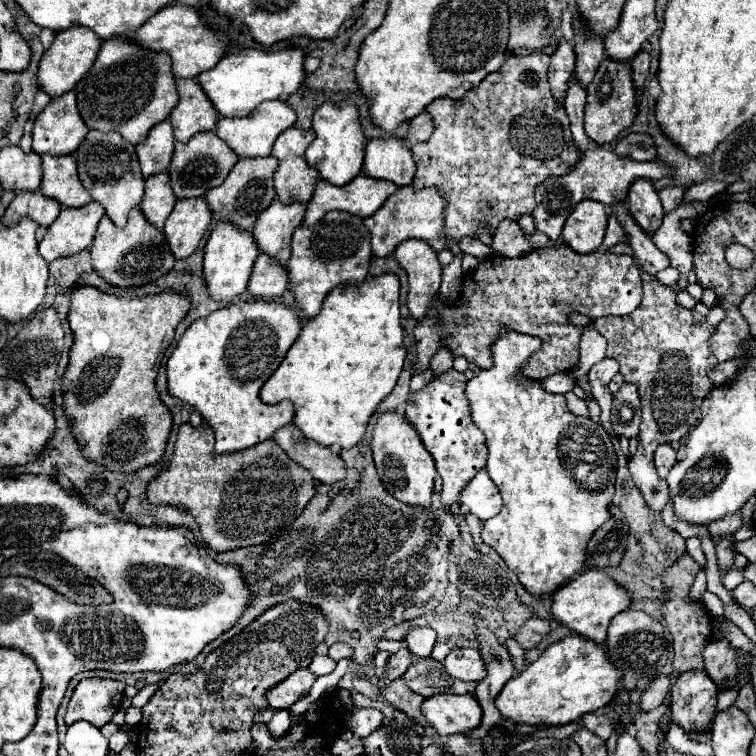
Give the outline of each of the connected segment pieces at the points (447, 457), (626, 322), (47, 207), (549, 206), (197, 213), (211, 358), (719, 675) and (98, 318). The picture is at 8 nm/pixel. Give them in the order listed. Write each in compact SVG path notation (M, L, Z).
M450 370L448 374L442 374L434 378L426 388L418 392L410 392L406 402L406 418L412 422L412 426L418 430L426 450L432 454L436 462L436 470L444 480L440 498L442 506L446 510L452 510L452 506L460 504L460 492L464 486L486 466L486 440L484 434L476 428L470 416L468 398L464 394L466 376Z
M642 272L642 286L644 298L632 314L596 318L594 328L608 340L606 356L618 360L624 380L638 386L642 424L638 450L628 462L628 468L650 510L660 512L668 502L668 482L657 474L654 452L662 442L680 440L698 422L698 402L712 388L706 368L716 366L716 358L712 358L708 346L708 338L716 332L716 326L710 326L706 316L682 308L676 292L646 272Z
M38 190L24 192L24 194L16 194L16 198L10 202L2 222L6 226L14 226L18 222L18 218L28 216L38 226L48 228L58 218L60 208L62 206L58 202L52 202L52 198L44 198L44 194L38 194Z
M590 148L590 150L584 152L582 160L578 162L578 166L570 174L548 178L536 188L536 208L532 212L534 224L540 232L548 234L552 240L558 240L568 214L576 208L578 202L582 202L586 198L598 200L606 206L610 206L612 202L624 202L626 196L628 196L630 184L636 182L638 178L656 182L664 176L674 176L672 166L668 166L666 162L660 162L660 160L636 162L636 160L630 160L630 158L620 158L618 154L614 154L614 150L604 150L604 172L602 172L602 164L600 164L598 156L592 154L592 148Z
M204 198L178 200L164 224L166 240L176 260L188 258L208 232L212 210Z
M250 300L250 302L234 302L226 308L220 308L192 322L188 330L182 334L176 350L168 358L168 390L178 400L200 410L202 418L214 428L218 454L232 454L250 448L254 444L260 444L268 440L278 428L294 420L292 402L284 400L278 404L266 404L260 400L260 388L270 378L270 374L276 372L288 348L300 336L300 330L302 322L294 308L288 308L280 302Z
M712 638L708 646L704 646L704 668L708 670L710 678L724 688L738 686L738 660L736 650L724 638Z
M78 286L72 294L72 302L70 302L70 314L68 314L68 322L70 328L74 332L74 344L70 348L70 364L66 368L64 380L62 380L62 390L64 390L64 410L66 410L66 418L72 420L72 430L74 436L78 440L78 444L82 446L82 452L88 460L94 460L102 466L106 466L108 470L116 470L116 472L136 472L144 466L156 464L162 454L164 454L164 446L168 442L170 430L172 430L172 412L166 408L166 404L160 400L158 390L156 390L156 376L164 358L166 348L170 346L170 342L174 340L174 330L180 324L180 320L184 320L184 316L190 310L190 298L186 292L178 292L178 290L164 290L160 294L152 294L152 296L144 296L144 298L118 298L112 294L104 294L102 290L94 288L94 286Z

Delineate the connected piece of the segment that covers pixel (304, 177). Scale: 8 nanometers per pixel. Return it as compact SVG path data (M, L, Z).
M288 128L278 136L272 154L280 162L274 174L274 186L282 202L308 202L312 198L320 176L318 170L308 166L304 152L314 138L316 134L312 130L300 128Z

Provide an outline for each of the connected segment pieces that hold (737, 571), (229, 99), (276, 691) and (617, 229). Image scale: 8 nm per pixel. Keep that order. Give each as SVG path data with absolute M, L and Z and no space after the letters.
M732 568L728 574L724 574L724 578L722 578L722 582L724 582L724 588L726 590L734 590L740 582L744 582L744 576L742 576L742 572L744 572L744 568Z
M244 48L240 52L228 52L212 70L202 72L196 80L212 100L220 116L248 116L260 102L286 98L294 94L306 80L304 50L288 48L280 52L266 52L256 48Z
M308 668L296 670L290 678L286 678L284 682L280 682L272 690L268 690L268 694L266 694L268 704L272 708L276 708L276 710L290 708L294 702L298 702L302 698L302 694L304 696L308 694L308 690L312 688L314 680L316 680L316 676Z
M610 214L610 218L608 218L608 228L606 228L606 238L604 238L604 242L602 242L602 248L604 248L604 250L610 250L614 244L618 244L618 242L622 242L622 240L626 240L626 232L624 232L624 228L620 226L618 218L616 218L614 214Z

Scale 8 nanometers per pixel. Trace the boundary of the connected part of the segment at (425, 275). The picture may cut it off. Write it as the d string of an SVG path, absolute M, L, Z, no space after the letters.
M420 240L402 242L394 250L394 256L408 274L408 308L416 320L422 320L428 306L432 304L434 292L440 288L442 264L438 262L436 252Z

